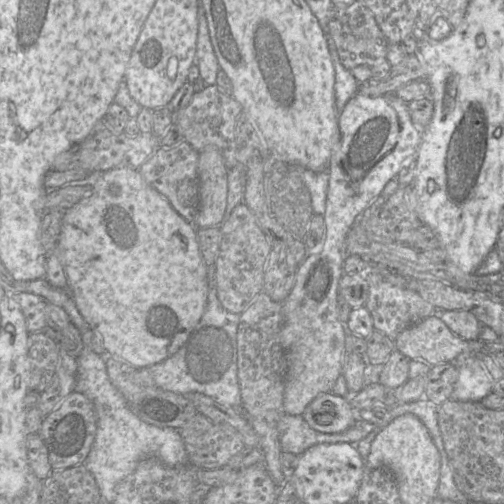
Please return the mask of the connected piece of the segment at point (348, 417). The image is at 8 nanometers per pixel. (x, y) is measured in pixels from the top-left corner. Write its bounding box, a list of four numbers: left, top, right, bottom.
[302,392,356,434]

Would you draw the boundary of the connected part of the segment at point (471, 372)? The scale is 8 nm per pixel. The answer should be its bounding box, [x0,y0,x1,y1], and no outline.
[452,355,494,402]

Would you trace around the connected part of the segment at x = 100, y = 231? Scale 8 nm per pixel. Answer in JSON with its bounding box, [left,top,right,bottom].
[58,167,208,368]

